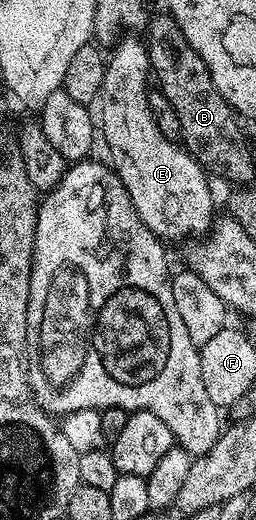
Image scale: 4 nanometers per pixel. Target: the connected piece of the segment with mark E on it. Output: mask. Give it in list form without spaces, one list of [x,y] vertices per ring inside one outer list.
[[[136,36],[124,37],[107,55],[108,67],[98,99],[98,130],[108,145],[110,165],[122,180],[138,216],[157,238],[207,235],[214,221],[209,175],[179,141],[167,139],[158,128],[147,106],[150,86],[147,45]]]

